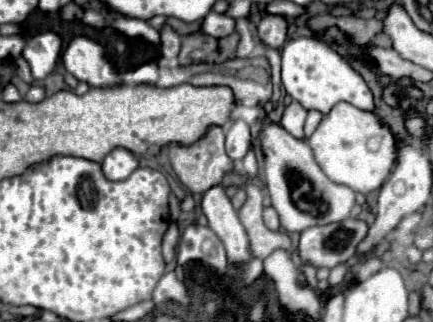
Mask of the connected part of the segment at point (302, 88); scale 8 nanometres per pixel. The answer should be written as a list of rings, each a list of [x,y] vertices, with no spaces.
[[[293,38],[283,46],[281,80],[287,94],[305,110],[319,110],[321,114],[327,114],[337,102],[349,102],[359,110],[375,112],[373,94],[365,80],[349,66],[343,56],[339,56],[331,46],[319,42],[317,38]]]

